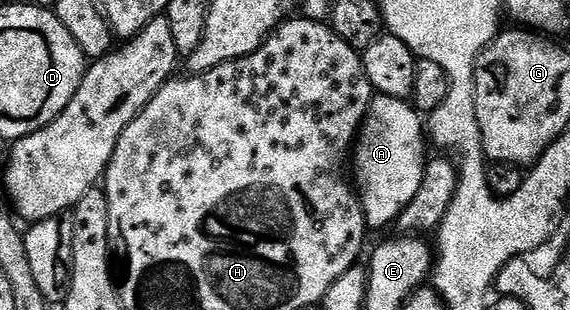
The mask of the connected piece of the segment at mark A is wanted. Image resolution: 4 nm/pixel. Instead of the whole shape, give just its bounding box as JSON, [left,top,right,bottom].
[351,96,427,230]

